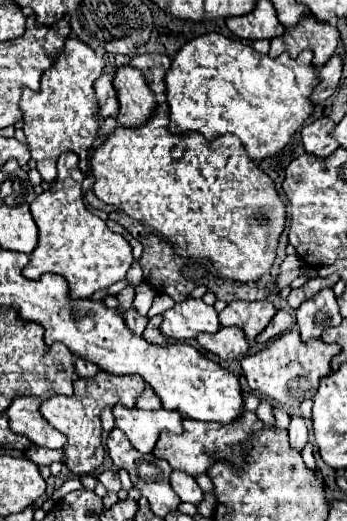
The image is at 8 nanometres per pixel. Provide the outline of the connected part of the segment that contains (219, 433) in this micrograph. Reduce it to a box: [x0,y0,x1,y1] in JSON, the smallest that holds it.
[153,419,251,475]

